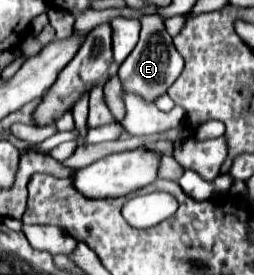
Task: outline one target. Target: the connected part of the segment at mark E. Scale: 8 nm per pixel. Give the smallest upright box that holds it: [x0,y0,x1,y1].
[118,16,184,102]

